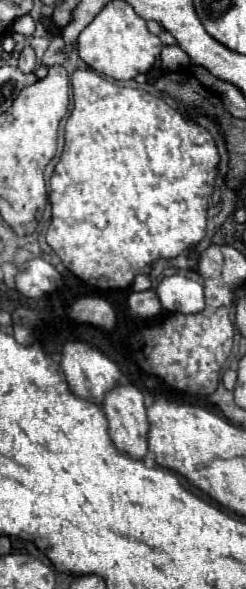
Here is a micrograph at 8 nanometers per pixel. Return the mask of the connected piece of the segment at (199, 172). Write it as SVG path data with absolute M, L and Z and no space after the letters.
M78 68L72 74L72 90L74 90L74 108L72 114L66 122L66 144L64 152L56 164L56 170L50 180L50 204L52 204L52 222L46 232L46 242L48 246L60 256L62 264L76 274L80 280L86 284L100 288L100 290L118 290L118 288L130 288L134 278L144 274L148 276L152 270L152 264L158 260L170 260L180 256L184 250L192 248L206 236L206 210L208 210L208 200L214 192L214 180L218 176L218 148L214 144L214 138L206 128L196 124L194 120L184 120L176 108L166 104L164 100L148 94L146 90L140 88L120 88L102 76L98 76L92 70Z

